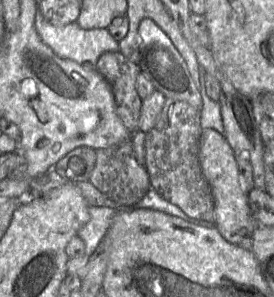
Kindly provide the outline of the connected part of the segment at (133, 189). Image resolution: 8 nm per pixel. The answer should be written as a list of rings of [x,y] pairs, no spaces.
[[[131,139],[97,150],[96,164],[89,182],[121,207],[134,207],[151,187],[145,165],[139,164],[134,155]]]

